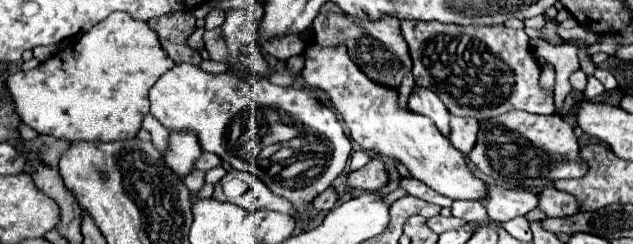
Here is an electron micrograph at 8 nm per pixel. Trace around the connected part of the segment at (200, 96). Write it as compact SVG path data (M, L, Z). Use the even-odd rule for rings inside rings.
M180 63L174 65L170 73L164 73L150 89L150 113L170 131L194 133L202 151L218 155L236 171L248 171L272 193L290 199L304 223L310 221L304 209L316 195L326 191L340 177L352 153L352 145L334 111L322 105L308 91L280 87L270 83L266 77L242 79L236 73L214 75L202 71L198 65ZM266 111L276 111L284 123L302 129L300 155L290 155L292 159L258 157L262 153L262 127ZM300 161L304 163L304 169L286 169L288 165Z

